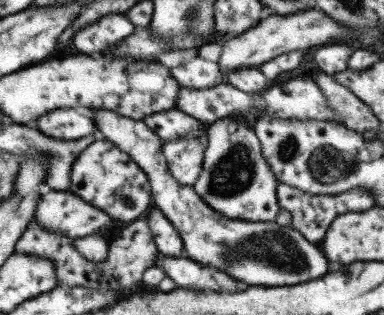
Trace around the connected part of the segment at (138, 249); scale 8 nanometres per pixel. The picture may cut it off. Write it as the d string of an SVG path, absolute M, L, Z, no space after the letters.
M36 214L34 219L28 223L28 229L20 235L16 241L16 253L27 255L38 255L54 261L56 265L56 286L72 285L90 287L90 289L134 289L142 286L143 274L148 268L156 264L158 252L154 237L148 227L148 219L142 216L124 228L118 237L112 237L109 244L108 256L102 262L90 262L76 250L74 239L58 231L48 231L44 229L38 221Z

